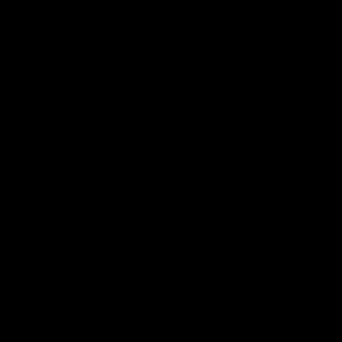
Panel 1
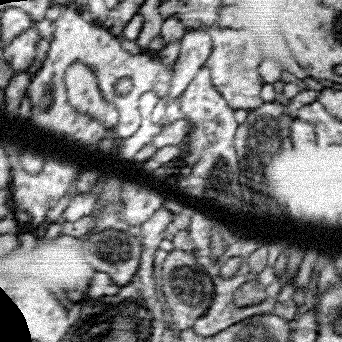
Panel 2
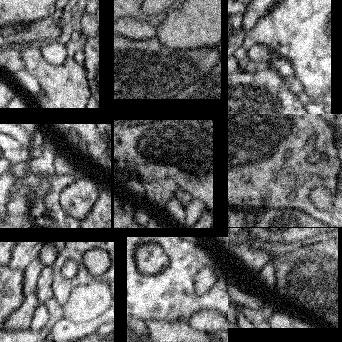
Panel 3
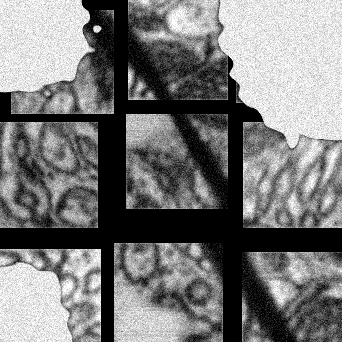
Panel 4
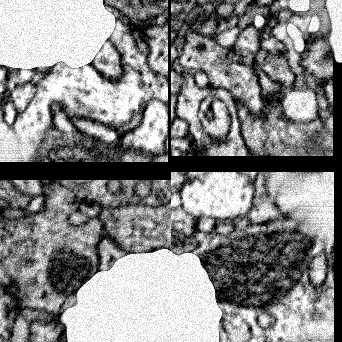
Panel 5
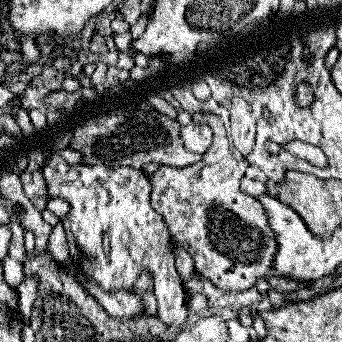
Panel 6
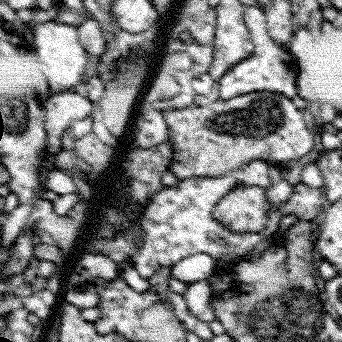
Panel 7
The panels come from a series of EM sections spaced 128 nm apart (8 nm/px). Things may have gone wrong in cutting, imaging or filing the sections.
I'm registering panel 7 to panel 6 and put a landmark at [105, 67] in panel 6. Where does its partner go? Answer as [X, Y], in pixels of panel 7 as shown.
[43, 223]

